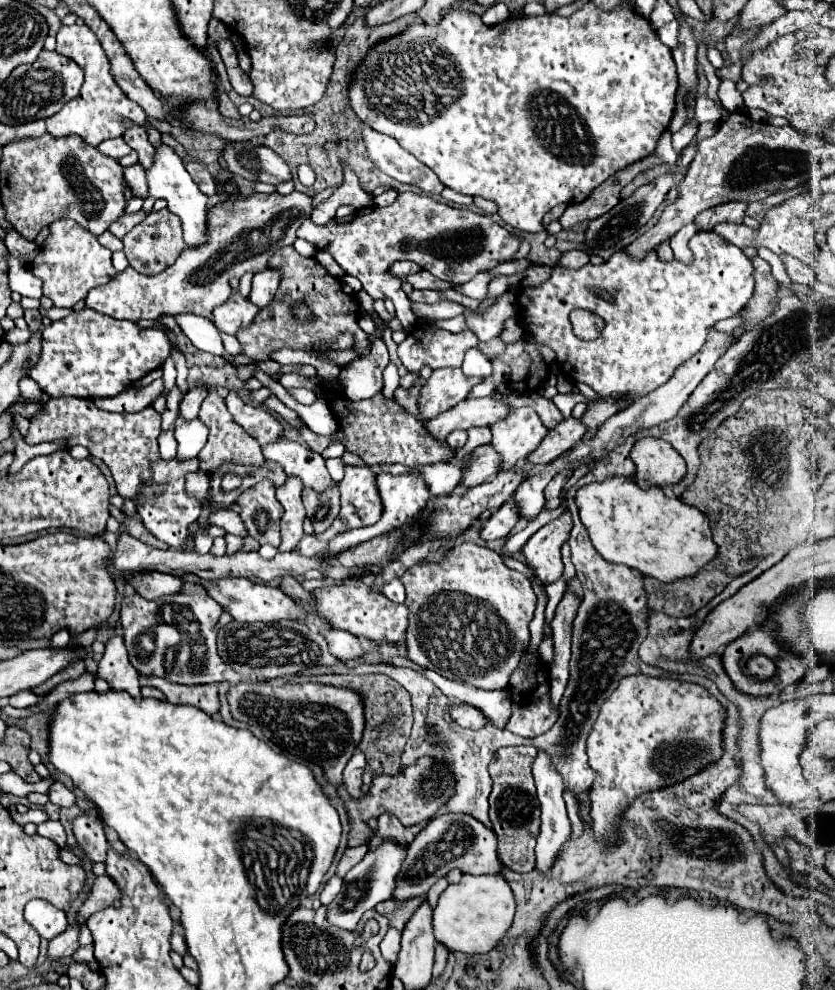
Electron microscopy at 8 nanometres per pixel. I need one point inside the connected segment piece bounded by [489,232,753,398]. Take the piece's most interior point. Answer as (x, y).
(660, 313)

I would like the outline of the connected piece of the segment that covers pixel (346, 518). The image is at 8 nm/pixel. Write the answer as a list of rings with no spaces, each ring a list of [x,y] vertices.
[[[345,466],[345,478],[341,480],[341,512],[335,518],[333,526],[323,534],[315,534],[319,540],[329,540],[335,534],[369,526],[381,516],[381,500],[377,496],[375,474],[369,468]]]

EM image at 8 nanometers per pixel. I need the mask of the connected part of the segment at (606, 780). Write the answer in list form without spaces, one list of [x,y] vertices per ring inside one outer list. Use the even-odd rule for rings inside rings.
[[[645,674],[623,678],[619,688],[601,706],[599,718],[593,724],[593,730],[587,738],[589,766],[597,772],[597,780],[589,796],[595,836],[611,838],[611,834],[617,834],[615,824],[619,820],[621,810],[629,806],[629,802],[639,794],[681,782],[687,776],[701,770],[703,766],[717,760],[723,754],[721,750],[723,720],[725,720],[723,706],[713,696],[709,696],[707,690],[703,690],[699,684],[651,678]]]

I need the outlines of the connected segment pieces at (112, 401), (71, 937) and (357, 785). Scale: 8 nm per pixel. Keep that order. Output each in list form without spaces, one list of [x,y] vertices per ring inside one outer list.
[[[155,380],[143,388],[127,388],[125,392],[111,398],[95,398],[95,406],[107,412],[138,412],[147,408],[163,390],[163,380]]]
[[[79,926],[67,928],[63,934],[59,934],[57,938],[53,938],[53,940],[49,942],[47,958],[49,958],[49,960],[53,960],[53,958],[69,958],[69,956],[79,948],[77,932],[79,932]]]
[[[355,752],[353,758],[349,760],[345,772],[343,772],[343,780],[345,780],[345,786],[347,786],[347,792],[353,796],[353,798],[359,798],[363,796],[361,794],[361,776],[363,776],[363,770],[367,766],[367,760],[363,758],[363,752]]]

